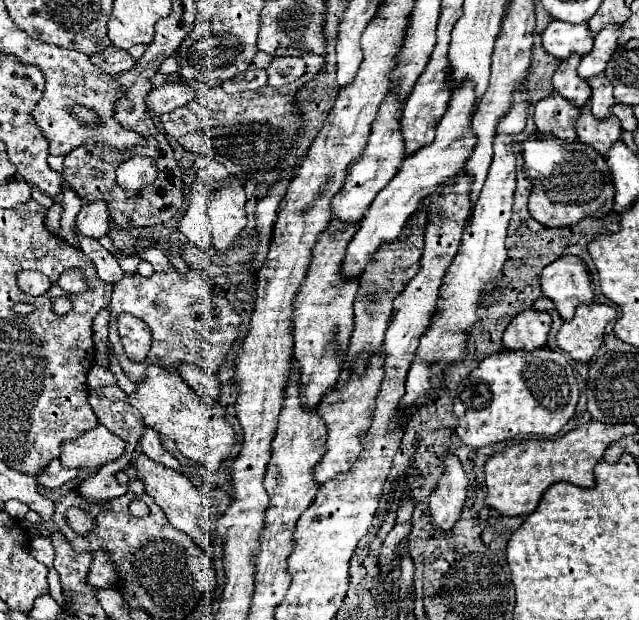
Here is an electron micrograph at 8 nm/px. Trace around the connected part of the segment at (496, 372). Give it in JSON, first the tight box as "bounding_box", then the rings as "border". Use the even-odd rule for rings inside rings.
{"bounding_box":[457,348,579,448],"border":[[[541,348],[537,352],[503,350],[483,360],[457,388],[457,436],[469,448],[483,448],[517,436],[555,436],[575,414],[579,402],[575,368],[565,354]]]}

